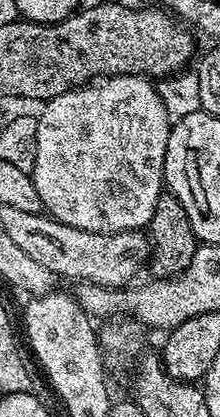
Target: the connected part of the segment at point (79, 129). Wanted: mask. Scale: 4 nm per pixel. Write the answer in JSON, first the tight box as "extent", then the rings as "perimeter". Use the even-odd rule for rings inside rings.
{"extent":[30,74,173,234],"perimeter":[[[115,74],[112,78],[96,80],[88,85],[78,86],[76,90],[70,90],[61,96],[51,98],[48,102],[42,103],[40,110],[43,111],[38,111],[37,114],[36,160],[30,170],[30,175],[33,184],[36,185],[44,211],[61,224],[81,228],[85,232],[93,232],[94,234],[116,234],[126,230],[147,228],[153,219],[154,209],[157,208],[158,196],[165,190],[163,184],[165,148],[169,144],[169,132],[173,125],[173,119],[168,114],[152,79],[142,74]]]}

